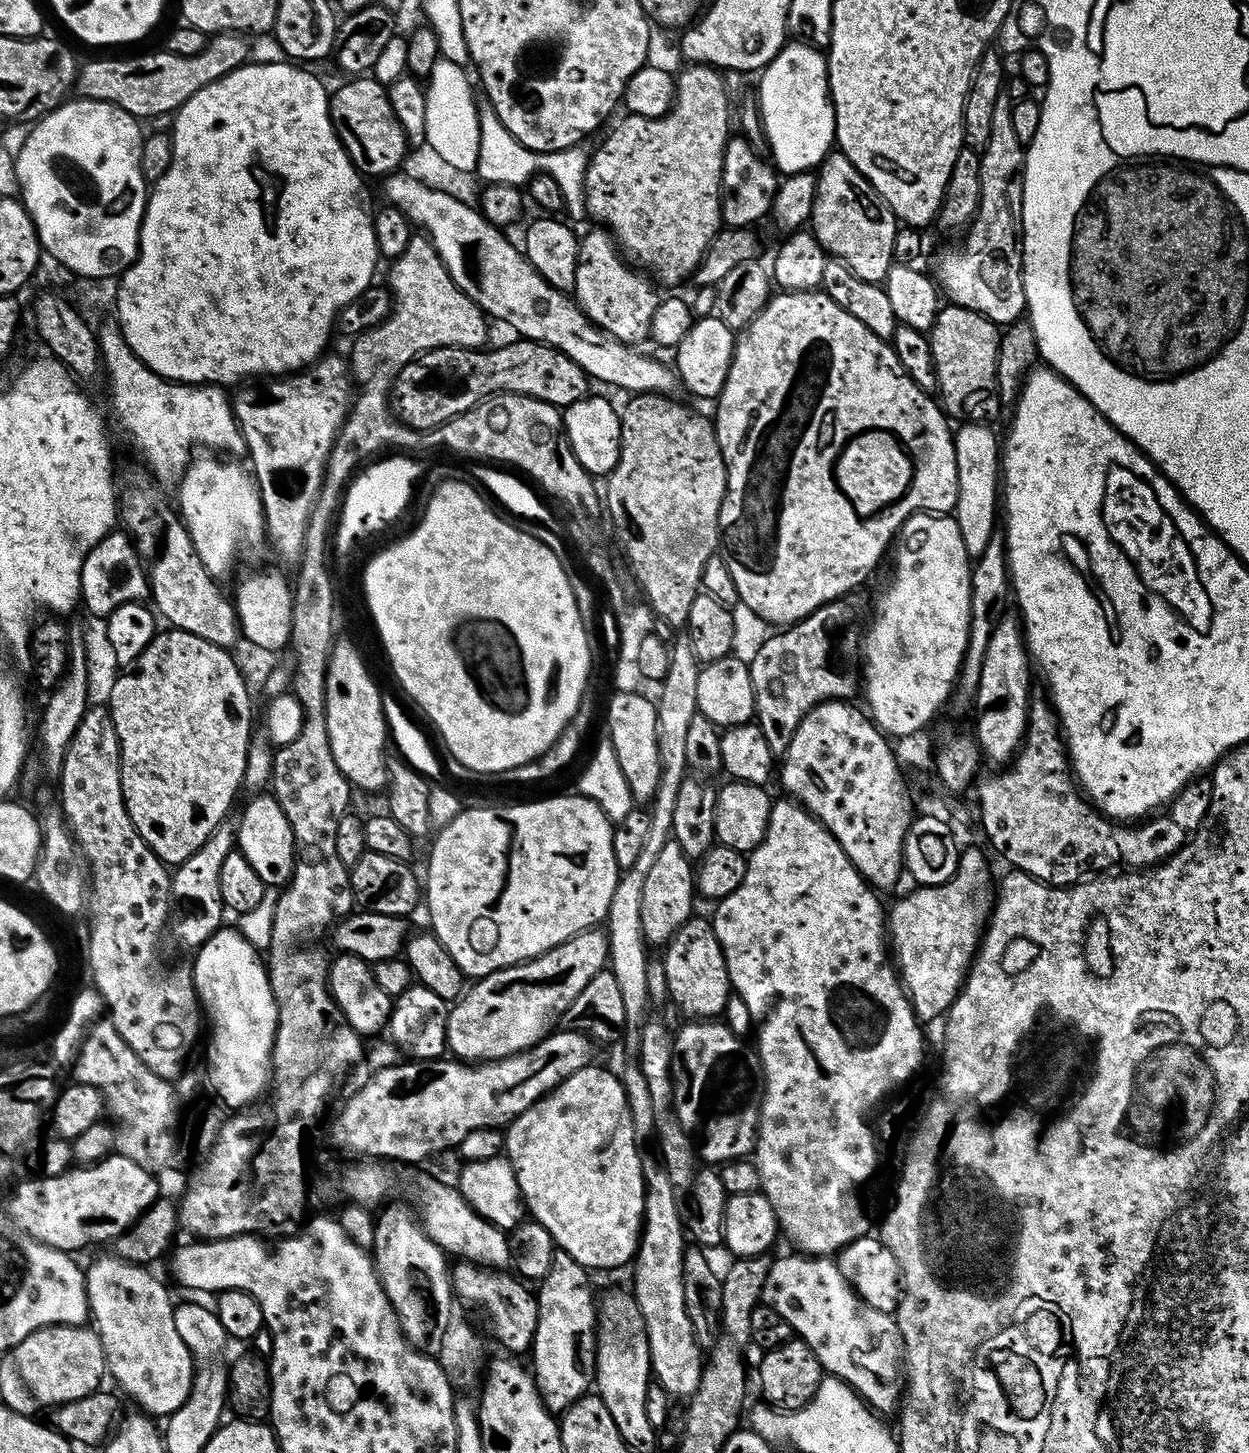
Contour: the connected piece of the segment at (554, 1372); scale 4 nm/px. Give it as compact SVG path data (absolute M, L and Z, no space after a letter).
M557 1255L550 1274L544 1277L538 1288L536 1301L540 1307L540 1317L536 1334L532 1339L530 1371L535 1379L542 1402L553 1414L562 1414L578 1398L589 1395L596 1378L596 1350L598 1347L598 1300L592 1297L592 1288L588 1285L589 1269L583 1268L570 1257Z

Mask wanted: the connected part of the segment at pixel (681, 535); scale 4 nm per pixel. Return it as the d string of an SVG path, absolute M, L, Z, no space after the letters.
M636 394L632 400L620 412L620 453L618 462L614 470L608 473L606 483L608 483L608 498L606 494L606 516L612 519L612 532L616 535L616 540L620 543L620 548L624 551L624 556L628 559L628 568L632 571L632 576L636 579L638 587L644 591L646 604L651 609L653 617L657 621L665 620L668 624L687 625L690 606L694 603L694 598L701 591L700 579L704 576L704 567L708 564L708 559L718 552L720 543L720 514L722 498L726 494L726 462L722 458L722 450L718 446L716 429L713 421L704 416L699 416L696 412L683 412L676 408L676 404L664 394Z

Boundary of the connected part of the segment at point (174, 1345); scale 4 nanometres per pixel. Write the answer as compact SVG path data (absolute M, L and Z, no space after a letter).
M102 1256L94 1261L90 1266L87 1265L85 1269L85 1280L87 1282L87 1296L88 1305L91 1317L94 1321L94 1326L100 1335L102 1342L104 1361L110 1376L114 1376L123 1390L130 1394L139 1404L137 1404L145 1413L159 1416L167 1416L174 1413L176 1409L180 1408L182 1404L189 1398L189 1393L192 1390L193 1374L195 1372L195 1361L192 1359L192 1354L186 1346L183 1338L178 1334L177 1328L174 1326L173 1314L175 1312L175 1305L173 1300L170 1300L170 1294L167 1288L148 1271L128 1262L124 1262L120 1258L114 1256Z

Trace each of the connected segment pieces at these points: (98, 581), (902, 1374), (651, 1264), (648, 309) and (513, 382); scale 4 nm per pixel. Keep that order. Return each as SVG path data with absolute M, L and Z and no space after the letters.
M122 532L104 537L91 549L80 568L81 599L91 617L107 617L128 601L136 603L149 597L147 572L131 539Z
M795 1255L773 1259L764 1287L767 1303L814 1350L825 1373L847 1382L877 1413L897 1411L906 1384L906 1357L895 1319L867 1304L848 1283L835 1259Z
M663 1167L647 1169L646 1187L648 1198L645 1204L645 1231L634 1258L634 1295L646 1333L646 1356L655 1383L661 1384L668 1391L669 1397L691 1398L700 1385L702 1349L696 1343L696 1332L692 1329L684 1297L686 1229L680 1220L672 1183Z
M597 229L579 239L579 254L575 258L576 268L572 274L574 299L581 311L602 332L623 344L640 346L650 336L651 320L658 305L657 289L639 271L629 267L613 237L605 229Z
M516 338L513 344L504 344L497 352L484 352L475 348L432 348L428 352L421 352L396 375L390 389L390 404L398 417L399 423L406 425L409 419L418 418L418 410L430 410L430 418L450 419L462 415L466 411L477 407L481 402L487 401L491 392L499 394L515 394L518 396L532 396L544 403L563 410L589 395L590 377L557 348L552 348L542 341Z

